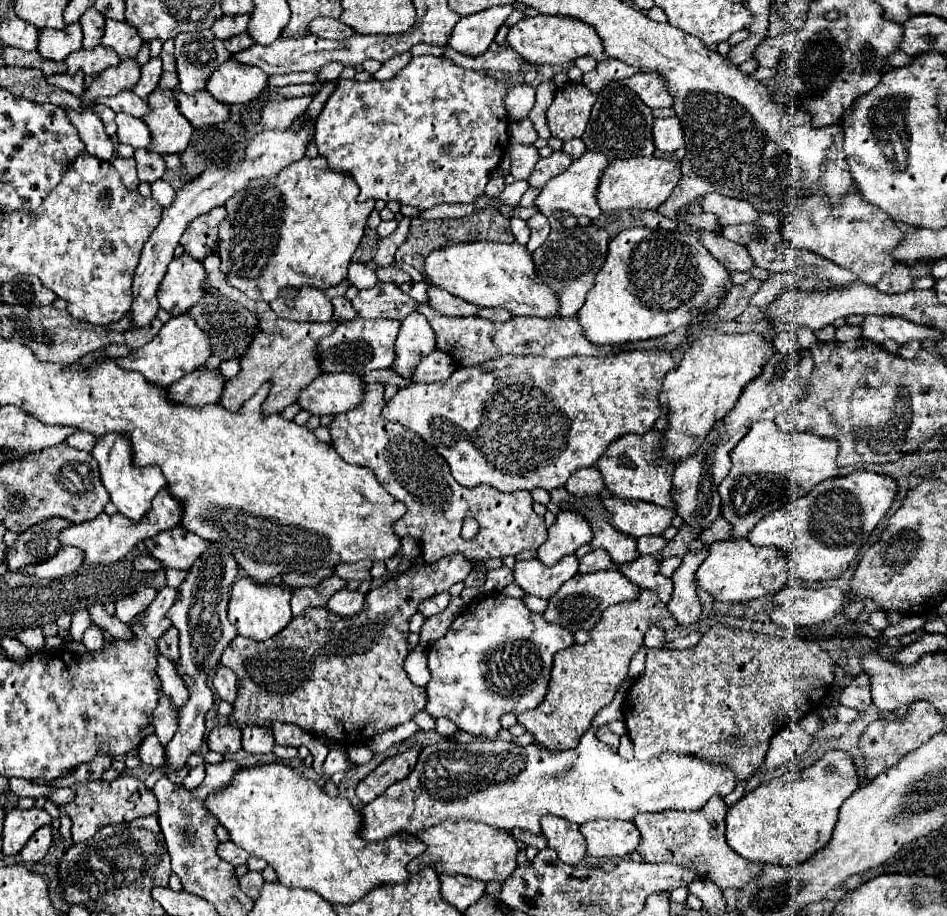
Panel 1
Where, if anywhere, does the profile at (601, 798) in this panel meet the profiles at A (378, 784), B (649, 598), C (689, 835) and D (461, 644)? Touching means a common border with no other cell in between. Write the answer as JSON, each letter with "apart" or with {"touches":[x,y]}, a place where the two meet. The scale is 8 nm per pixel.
{"A":{"touches":[396,781]},"B":{"touches":[562,749]},"C":{"touches":[678,810]},"D":{"touches":[489,738]}}

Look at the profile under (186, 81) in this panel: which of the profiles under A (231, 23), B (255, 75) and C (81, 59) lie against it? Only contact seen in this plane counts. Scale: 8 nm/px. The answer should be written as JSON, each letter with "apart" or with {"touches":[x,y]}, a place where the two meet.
{"A":{"touches":[215,35]},"B":{"touches":[215,70]},"C":"apart"}

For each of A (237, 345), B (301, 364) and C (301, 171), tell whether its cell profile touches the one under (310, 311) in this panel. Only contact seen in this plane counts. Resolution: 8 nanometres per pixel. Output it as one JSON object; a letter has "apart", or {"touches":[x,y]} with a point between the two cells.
{"A":"apart","B":{"touches":[295,320]},"C":{"touches":[309,285]}}

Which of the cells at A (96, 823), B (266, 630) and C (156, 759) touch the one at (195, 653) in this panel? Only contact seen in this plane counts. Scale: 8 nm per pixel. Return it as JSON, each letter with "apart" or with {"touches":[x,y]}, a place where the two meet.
{"A":{"touches":[145,784]},"B":{"touches":[226,609]},"C":{"touches":[164,756]}}

